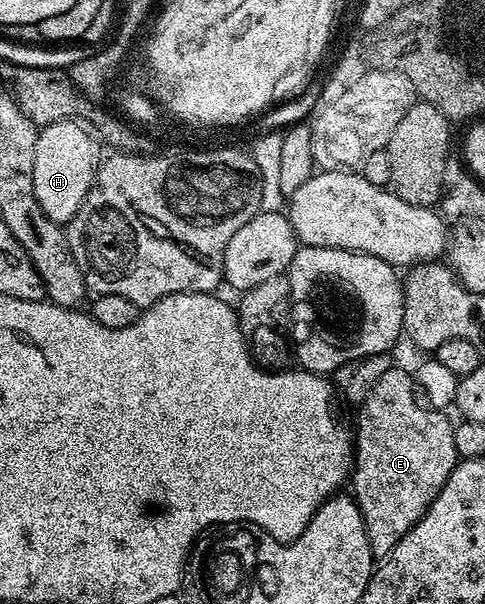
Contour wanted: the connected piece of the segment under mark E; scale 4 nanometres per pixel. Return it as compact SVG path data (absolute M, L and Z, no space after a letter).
M393 364L388 371L379 377L364 402L359 403L354 426L354 465L350 475L351 493L356 499L366 532L370 540L373 559L382 560L410 532L410 528L419 518L423 518L430 504L442 492L450 472L458 461L454 448L454 422L446 415L439 414L439 409L425 404L414 389L414 378L411 373L399 370Z

